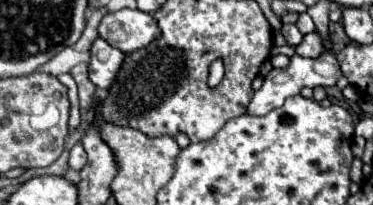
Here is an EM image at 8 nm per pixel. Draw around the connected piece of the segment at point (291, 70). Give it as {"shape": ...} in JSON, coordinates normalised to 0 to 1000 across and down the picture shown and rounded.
{"shape":[[[890,249],[879,259],[863,259],[858,278],[847,288],[815,288],[804,268],[783,268],[777,278],[777,317],[761,327],[761,337],[729,337],[713,385],[708,385],[708,415],[697,444],[681,454],[670,512],[665,512],[665,561],[713,561],[724,551],[729,532],[740,522],[756,522],[756,502],[783,473],[783,463],[799,463],[810,424],[895,424],[901,395],[917,376],[917,337],[906,317],[906,288]]]}

